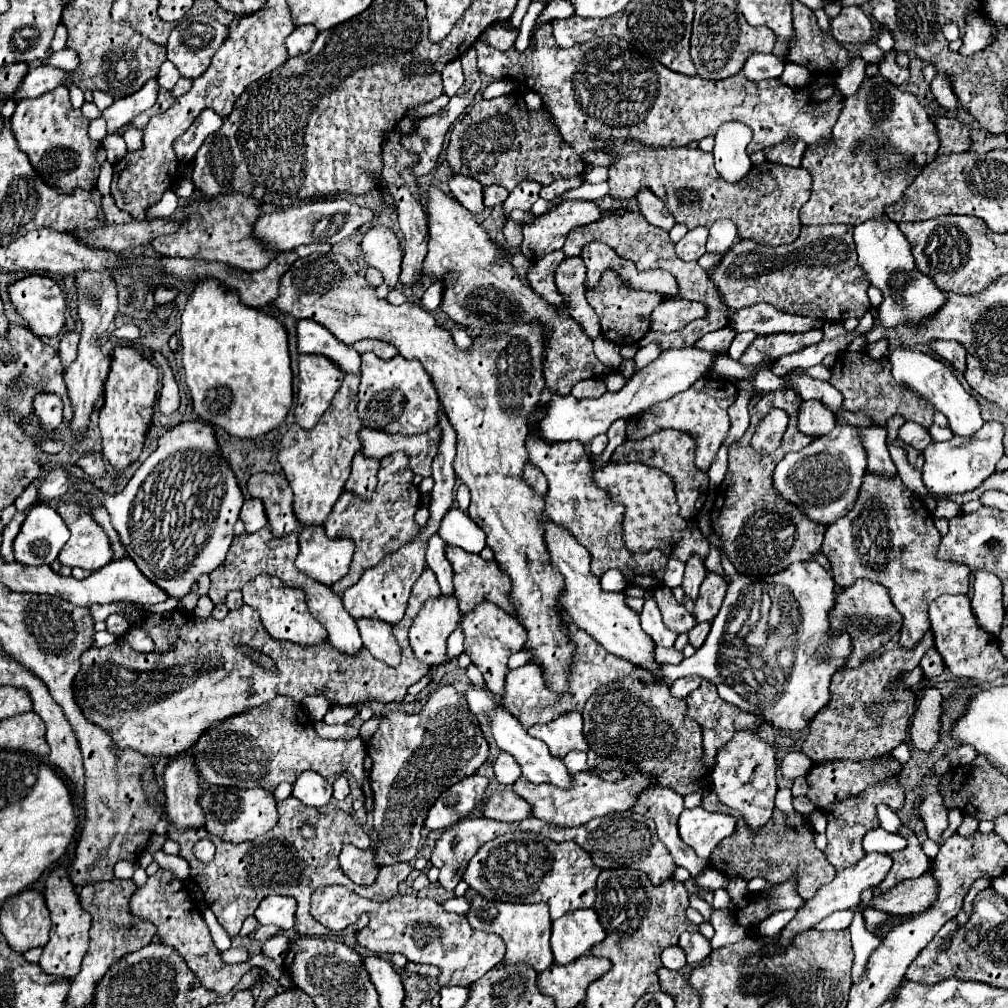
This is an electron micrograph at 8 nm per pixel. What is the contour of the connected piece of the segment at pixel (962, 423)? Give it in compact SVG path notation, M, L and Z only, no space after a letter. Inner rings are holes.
M906 347L896 349L890 357L892 363L892 377L896 379L896 383L912 389L914 393L918 393L922 399L926 399L936 411L944 413L950 421L950 429L954 431L954 435L972 435L976 429L982 427L982 417L980 417L980 407L978 401L966 393L966 389L960 385L960 381L954 377L952 369L948 365L944 365L942 361L936 361L934 357L920 353L920 351L912 351Z

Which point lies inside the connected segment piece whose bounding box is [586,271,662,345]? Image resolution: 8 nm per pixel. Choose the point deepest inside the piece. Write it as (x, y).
(624, 314)

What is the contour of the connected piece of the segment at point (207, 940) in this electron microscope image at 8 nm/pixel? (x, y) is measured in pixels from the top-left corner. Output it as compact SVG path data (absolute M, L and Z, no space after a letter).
M160 869L152 877L148 877L144 887L136 889L136 893L130 897L130 913L140 917L142 921L152 923L156 927L156 939L162 945L174 947L186 959L188 967L194 971L194 975L200 979L200 983L208 991L214 991L216 995L228 995L232 991L232 987L240 981L240 977L252 967L266 969L274 979L280 977L280 967L272 959L266 959L264 955L252 955L244 963L226 965L220 959L220 951L214 947L214 941L210 937L210 931L208 931L202 915L196 913L194 901L190 899L186 885L180 883L170 871Z

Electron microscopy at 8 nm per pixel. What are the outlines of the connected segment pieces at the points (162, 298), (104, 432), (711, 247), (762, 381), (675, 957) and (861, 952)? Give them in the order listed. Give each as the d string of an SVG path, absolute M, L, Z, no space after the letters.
M158 287L154 291L155 305L163 305L173 301L178 294L176 288Z
M114 347L112 361L110 361L110 373L104 387L104 407L99 413L99 429L102 438L102 454L104 459L114 465L116 473L126 469L132 461L138 459L144 447L146 431L152 423L154 403L158 399L160 389L160 375L158 369L146 359L144 353L140 353L134 347Z
M722 219L722 221L716 221L712 227L710 227L710 237L708 237L708 243L706 243L706 251L708 253L714 253L714 255L722 255L726 253L734 239L736 239L736 225Z
M768 366L762 367L754 377L754 393L762 391L774 391L774 389L788 389L788 383L784 383L782 377L774 377Z
M670 945L662 951L662 965L666 969L672 969L672 971L680 971L682 967L686 967L686 955L684 955L684 949L678 947L678 945Z
M854 909L854 919L852 919L852 925L850 925L850 933L852 933L852 947L854 947L852 985L856 985L856 983L860 983L860 977L866 969L866 963L868 963L868 957L880 945L880 939L876 935L868 933L866 921L864 921L864 917L858 909Z

